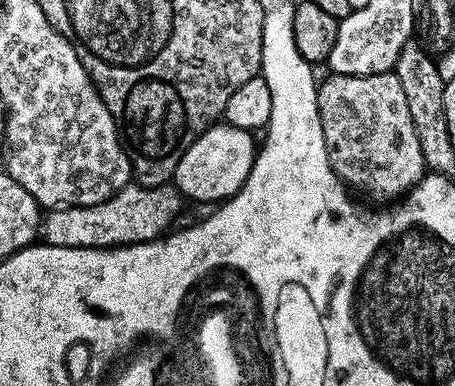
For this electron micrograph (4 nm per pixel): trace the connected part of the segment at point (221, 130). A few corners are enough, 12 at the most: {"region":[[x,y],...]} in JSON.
{"region":[[215,123],[172,178],[183,198],[223,203],[248,179],[255,134]]}

